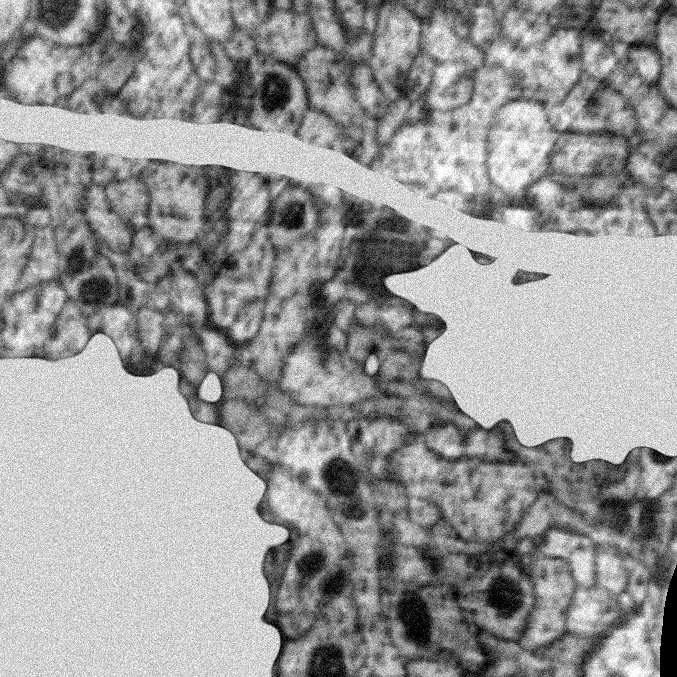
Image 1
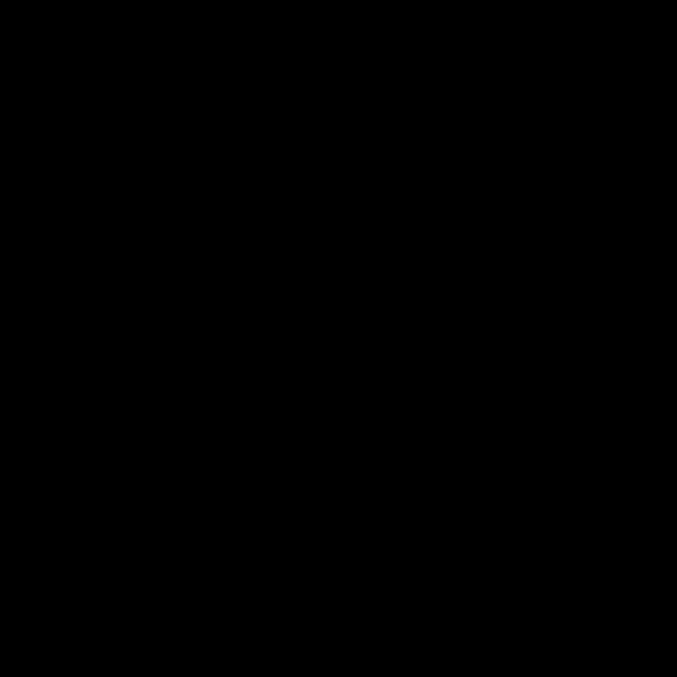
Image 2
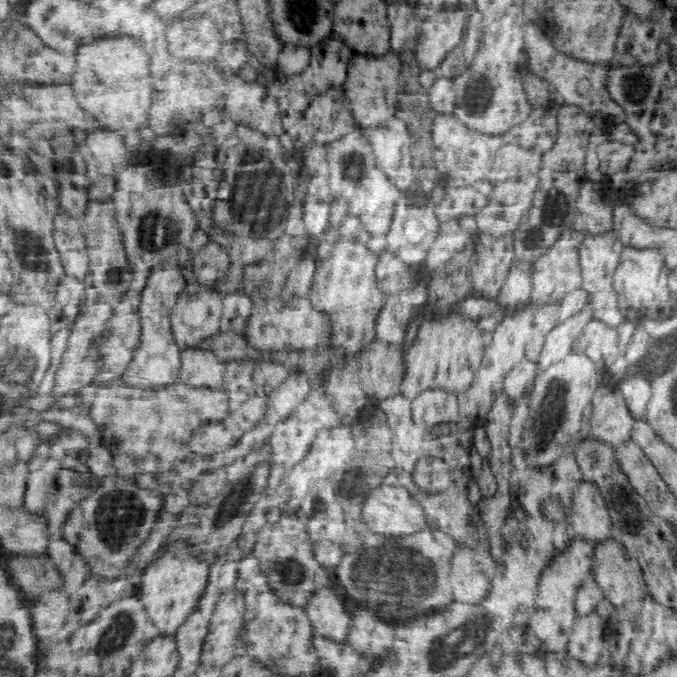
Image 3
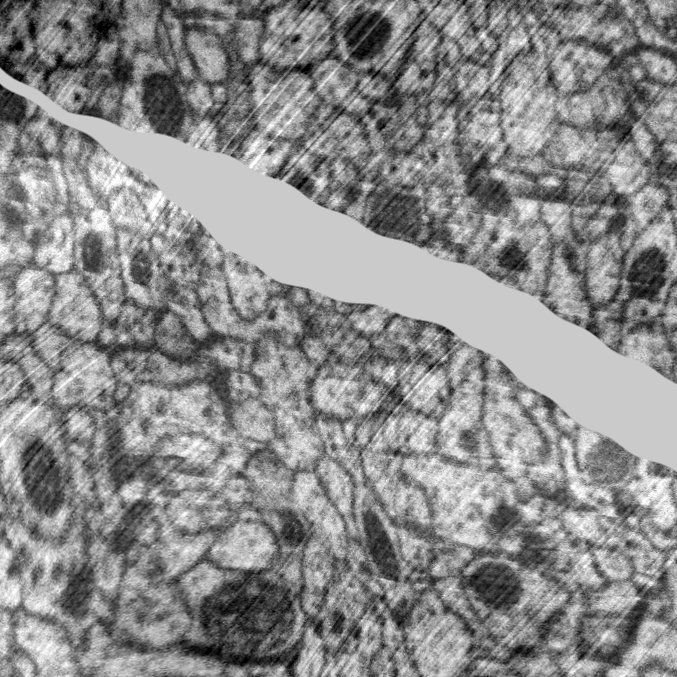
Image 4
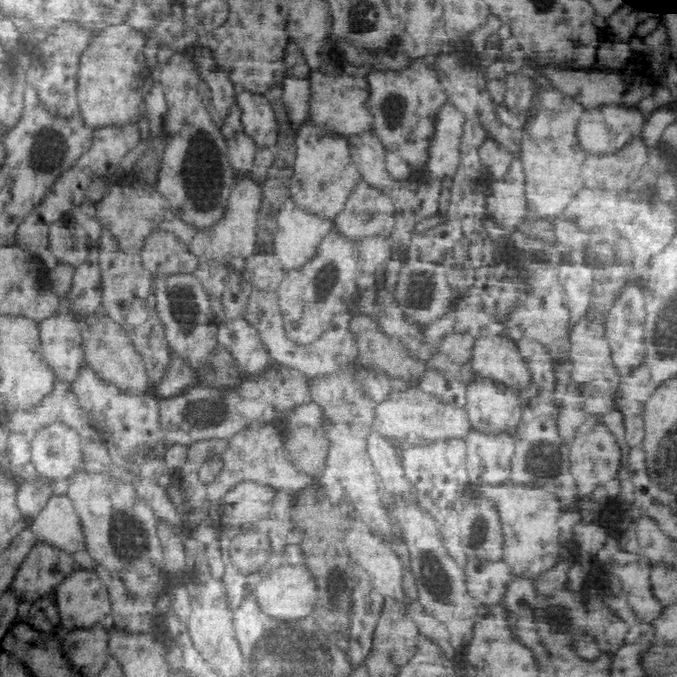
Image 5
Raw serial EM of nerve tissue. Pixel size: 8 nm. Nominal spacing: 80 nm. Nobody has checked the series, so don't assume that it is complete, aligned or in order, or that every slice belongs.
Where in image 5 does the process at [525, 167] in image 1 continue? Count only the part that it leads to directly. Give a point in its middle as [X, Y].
[553, 162]

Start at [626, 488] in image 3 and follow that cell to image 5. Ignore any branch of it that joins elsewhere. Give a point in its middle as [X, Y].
[45, 618]

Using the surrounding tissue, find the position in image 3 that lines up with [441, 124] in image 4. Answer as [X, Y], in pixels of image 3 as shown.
[223, 92]

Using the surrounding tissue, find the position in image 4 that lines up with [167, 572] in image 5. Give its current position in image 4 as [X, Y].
[86, 535]

